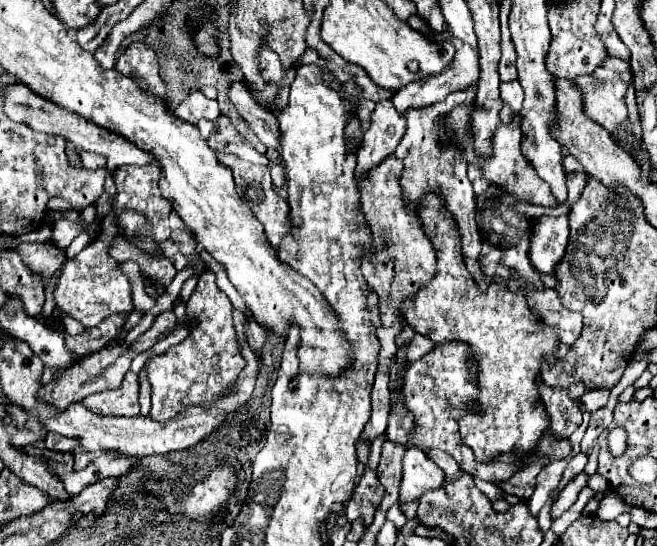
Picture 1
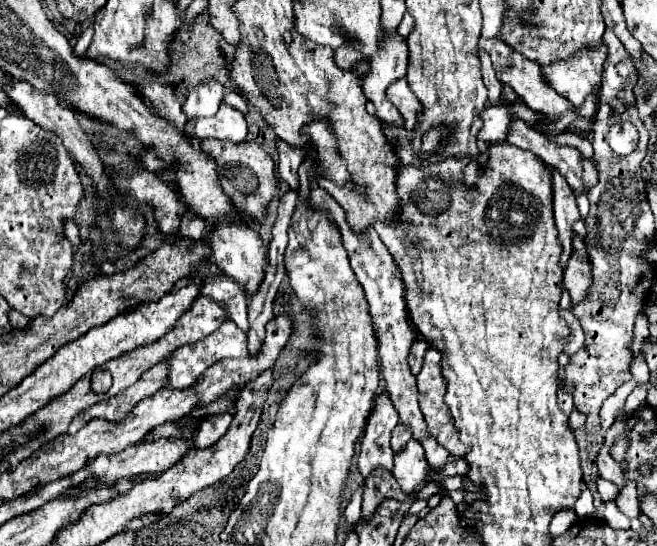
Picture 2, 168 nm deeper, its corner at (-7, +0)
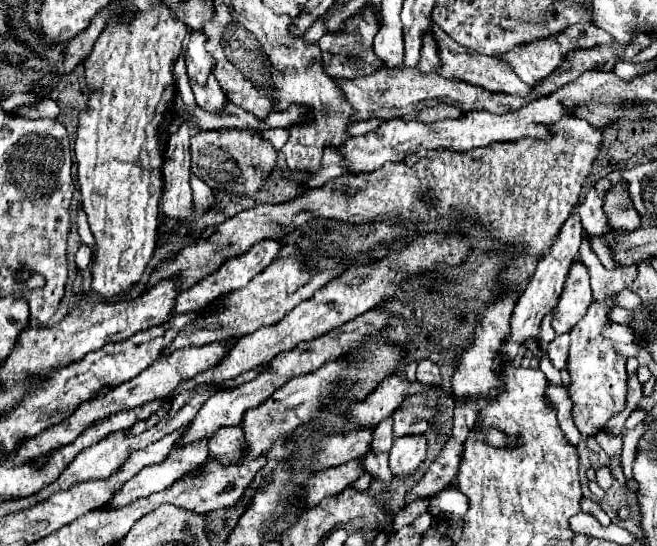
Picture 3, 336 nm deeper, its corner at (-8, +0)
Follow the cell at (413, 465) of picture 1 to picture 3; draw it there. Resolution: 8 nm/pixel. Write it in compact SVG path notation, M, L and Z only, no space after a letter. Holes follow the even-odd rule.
M399 436L389 452L389 468L395 478L405 478L425 460L427 438L425 436Z

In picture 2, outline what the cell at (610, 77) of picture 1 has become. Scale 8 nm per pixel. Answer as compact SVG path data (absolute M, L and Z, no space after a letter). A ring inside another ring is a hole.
M604 46L588 48L588 52L580 52L576 60L544 66L544 72L556 92L568 98L578 110L588 94L598 94L602 86L602 66L606 56L608 52Z

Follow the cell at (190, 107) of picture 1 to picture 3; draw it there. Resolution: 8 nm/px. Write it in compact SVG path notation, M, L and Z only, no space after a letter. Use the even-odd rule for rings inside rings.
M203 30L191 32L191 40L185 46L185 62L187 62L187 74L197 80L197 84L205 84L207 76L213 68L213 58L205 50L205 34Z

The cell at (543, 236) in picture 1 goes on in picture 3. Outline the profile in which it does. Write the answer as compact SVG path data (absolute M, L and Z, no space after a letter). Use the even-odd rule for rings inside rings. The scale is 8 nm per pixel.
M573 264L569 268L569 276L565 280L563 294L553 314L551 326L555 334L559 336L559 334L569 332L585 316L589 304L591 304L591 284L589 284L587 266Z

